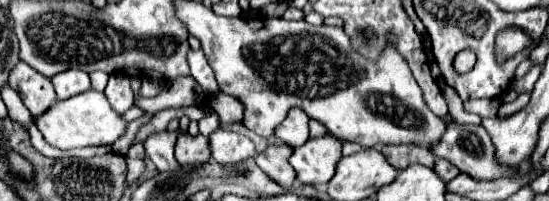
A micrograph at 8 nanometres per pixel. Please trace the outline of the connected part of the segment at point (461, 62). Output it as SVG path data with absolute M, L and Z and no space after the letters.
M462 50L462 52L456 56L456 60L454 60L454 68L456 68L458 72L470 70L474 64L476 64L476 54L474 54L472 50Z

